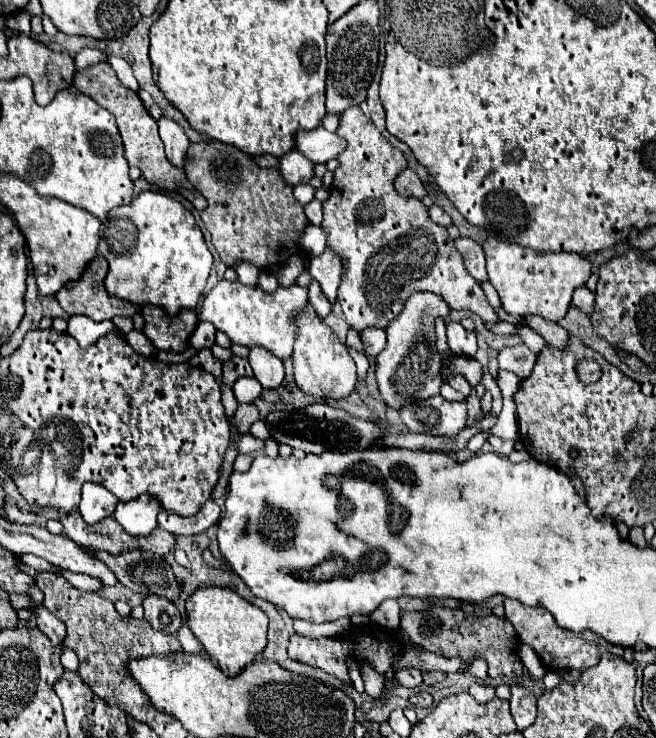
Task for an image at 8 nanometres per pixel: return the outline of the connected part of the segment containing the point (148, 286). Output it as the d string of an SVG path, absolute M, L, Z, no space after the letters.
M140 192L132 204L112 208L102 222L98 254L108 260L108 274L104 286L108 294L134 302L138 306L160 306L166 314L178 314L182 308L196 308L198 300L206 288L206 280L212 268L212 254L204 242L200 228L196 226L194 216L174 198L162 192Z

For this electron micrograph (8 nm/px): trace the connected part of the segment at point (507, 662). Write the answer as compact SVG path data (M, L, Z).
M436 608L436 610L424 610L424 612L406 612L400 620L400 628L410 636L410 640L428 652L438 652L446 658L458 656L460 660L470 658L484 658L488 662L488 676L522 676L522 662L516 654L518 648L518 636L514 632L514 626L506 618L496 618L492 614L486 616L468 616L462 610L450 610L450 608Z

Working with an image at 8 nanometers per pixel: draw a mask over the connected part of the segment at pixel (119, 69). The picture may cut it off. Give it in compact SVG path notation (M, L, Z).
M108 54L108 62L112 64L112 68L114 68L114 72L116 72L116 76L120 78L120 82L126 86L126 88L130 88L130 90L138 90L138 82L136 82L136 78L134 78L134 74L132 74L132 70L130 70L130 64L124 60L124 58L118 58L118 56L114 56L114 54Z

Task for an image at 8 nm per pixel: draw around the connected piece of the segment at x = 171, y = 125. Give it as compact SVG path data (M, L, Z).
M162 116L158 126L160 126L160 138L162 138L164 148L166 148L166 158L170 160L170 164L182 168L184 158L186 158L186 150L190 146L190 140L186 138L184 130L170 118Z

